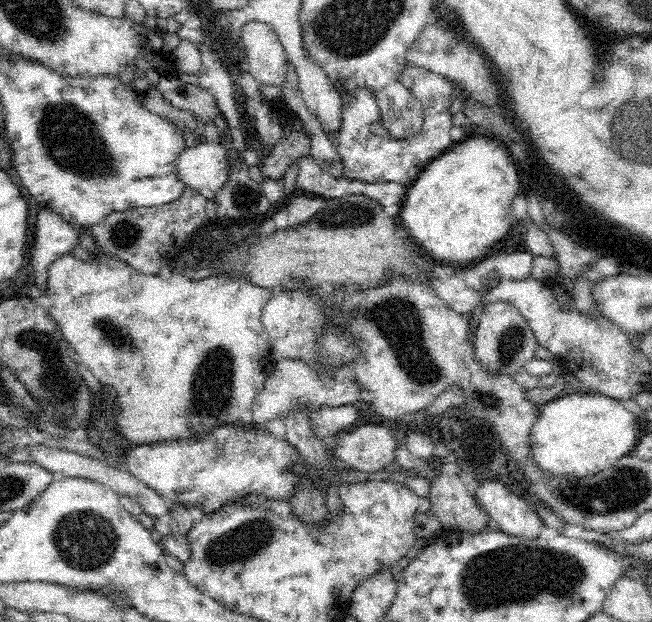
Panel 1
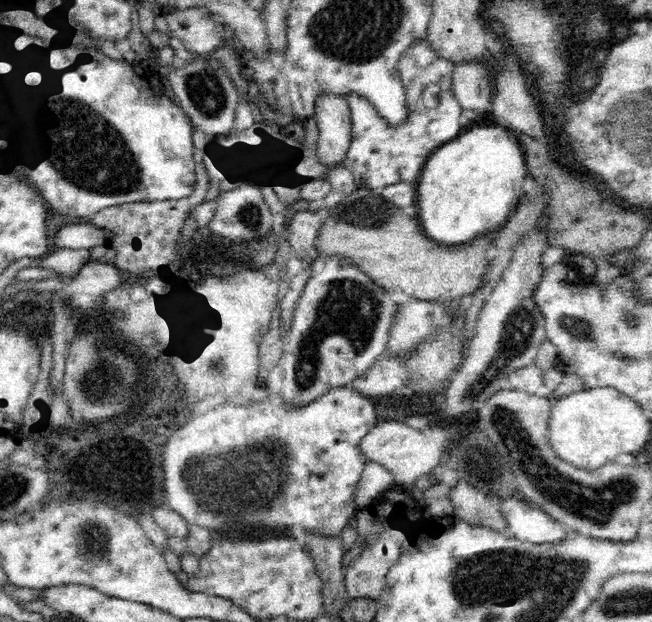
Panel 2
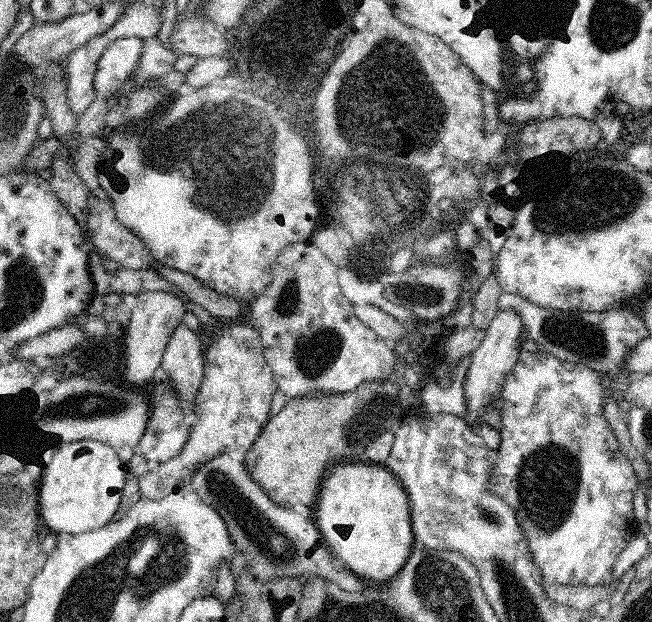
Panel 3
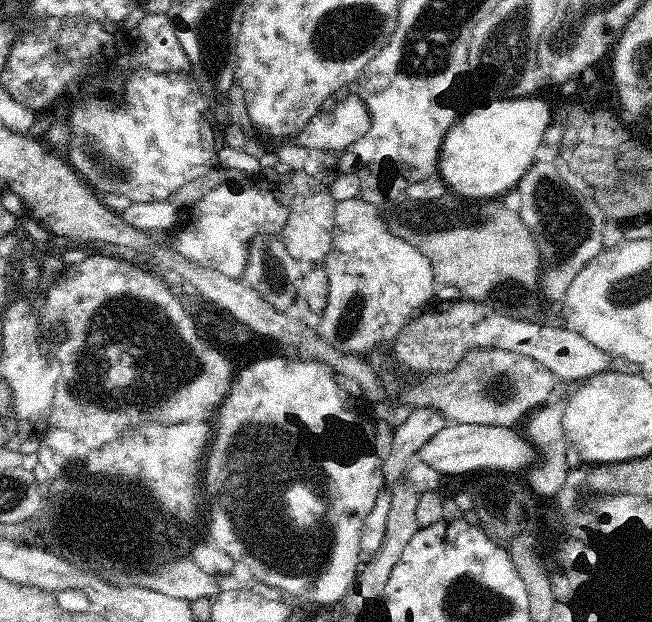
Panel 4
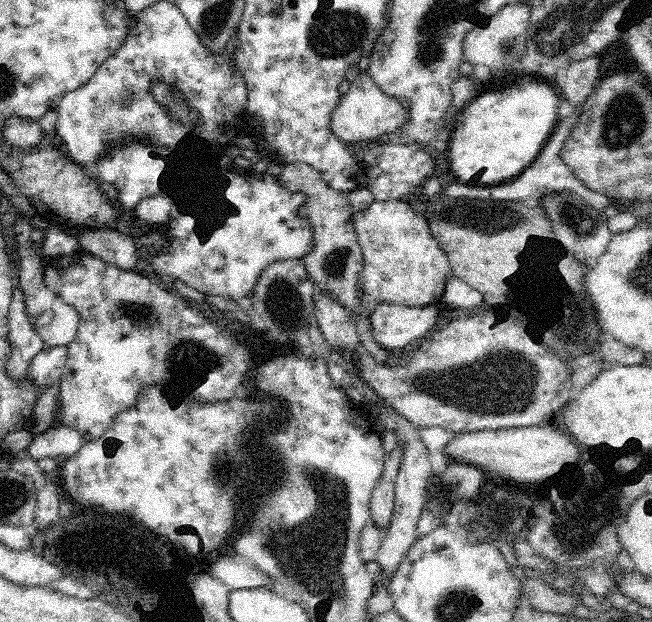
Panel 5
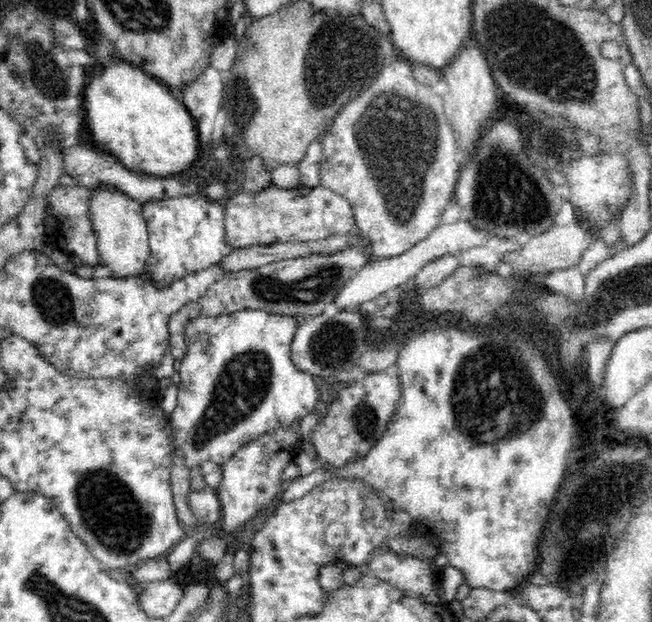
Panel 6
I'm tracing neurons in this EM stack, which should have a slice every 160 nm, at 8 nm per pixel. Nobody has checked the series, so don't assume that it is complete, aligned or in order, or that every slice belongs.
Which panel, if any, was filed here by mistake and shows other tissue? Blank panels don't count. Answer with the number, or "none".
none

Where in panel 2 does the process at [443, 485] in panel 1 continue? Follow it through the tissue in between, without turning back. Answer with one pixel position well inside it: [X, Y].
[479, 509]

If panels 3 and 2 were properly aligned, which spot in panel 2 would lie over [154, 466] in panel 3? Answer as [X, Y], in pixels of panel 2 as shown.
[549, 372]

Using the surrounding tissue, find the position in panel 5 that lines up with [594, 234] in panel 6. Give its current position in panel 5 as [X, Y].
[412, 576]

